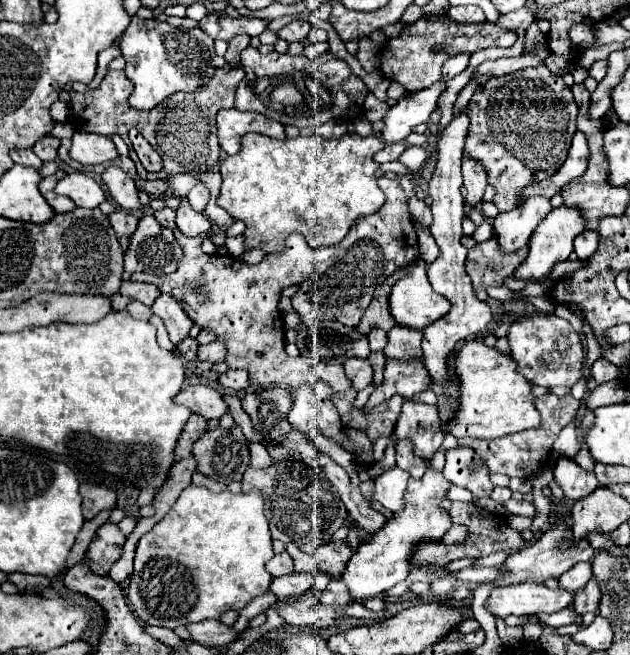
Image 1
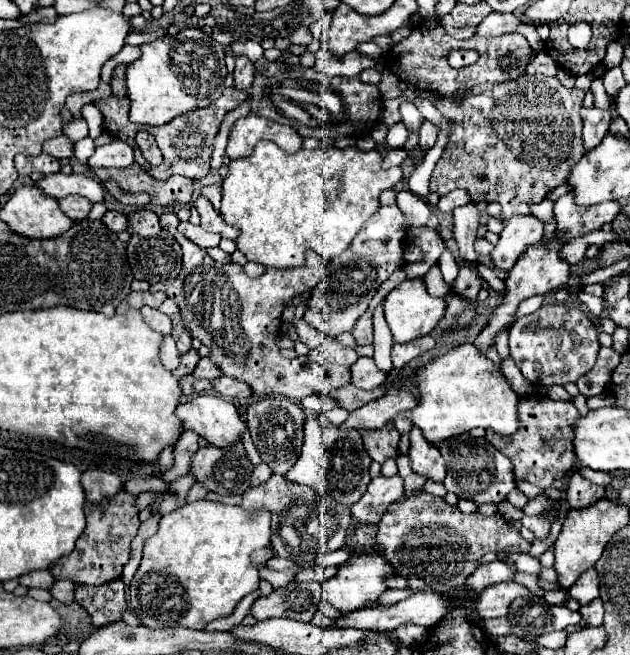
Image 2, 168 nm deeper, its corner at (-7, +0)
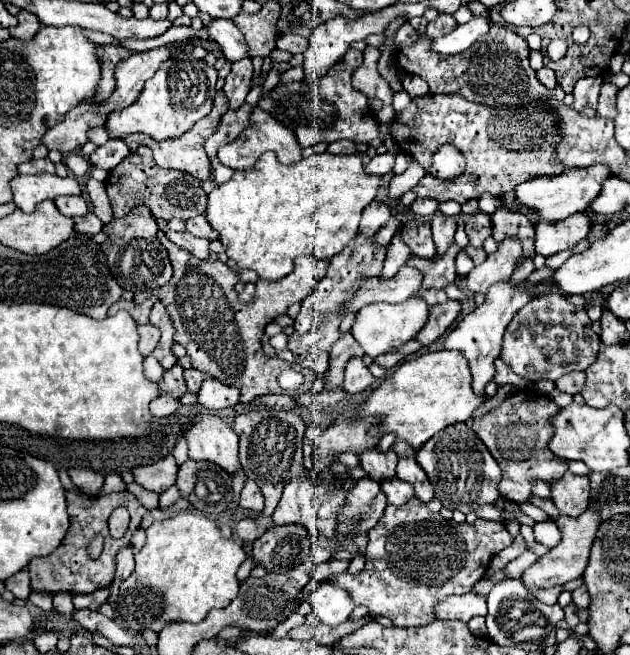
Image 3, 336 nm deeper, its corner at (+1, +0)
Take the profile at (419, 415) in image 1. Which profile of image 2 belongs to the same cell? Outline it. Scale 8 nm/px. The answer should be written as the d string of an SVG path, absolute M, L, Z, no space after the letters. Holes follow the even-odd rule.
M412 427L408 437L410 437L408 455L412 461L412 469L420 475L426 475L432 481L444 481L446 463L442 459L440 447L434 443L428 443L428 439L424 439L424 435L418 427Z

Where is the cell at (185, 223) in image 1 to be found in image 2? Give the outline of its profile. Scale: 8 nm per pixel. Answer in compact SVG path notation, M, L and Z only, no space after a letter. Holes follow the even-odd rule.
M182 221L178 225L178 231L182 235L186 235L190 241L194 241L196 245L200 245L202 249L208 249L208 247L216 247L220 243L220 235L216 233L208 233L204 231L200 225L192 225L190 221Z

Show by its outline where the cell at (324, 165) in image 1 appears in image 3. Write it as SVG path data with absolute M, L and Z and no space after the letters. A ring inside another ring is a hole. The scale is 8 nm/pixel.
M266 151L256 163L254 171L236 171L228 183L218 185L208 195L206 219L218 231L228 259L236 261L240 269L252 269L260 279L278 281L294 269L298 255L314 255L330 259L340 253L358 233L358 223L366 205L376 197L382 177L366 175L360 155L332 155L316 153L294 165L278 163L272 151Z

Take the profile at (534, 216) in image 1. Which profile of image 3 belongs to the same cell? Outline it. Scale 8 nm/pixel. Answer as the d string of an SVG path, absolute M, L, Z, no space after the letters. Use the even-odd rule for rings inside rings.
M504 239L504 243L500 243L498 251L494 255L490 255L482 265L474 267L468 277L466 277L466 285L470 289L470 293L486 293L494 283L504 283L510 279L518 259L522 255L522 245L518 239Z

